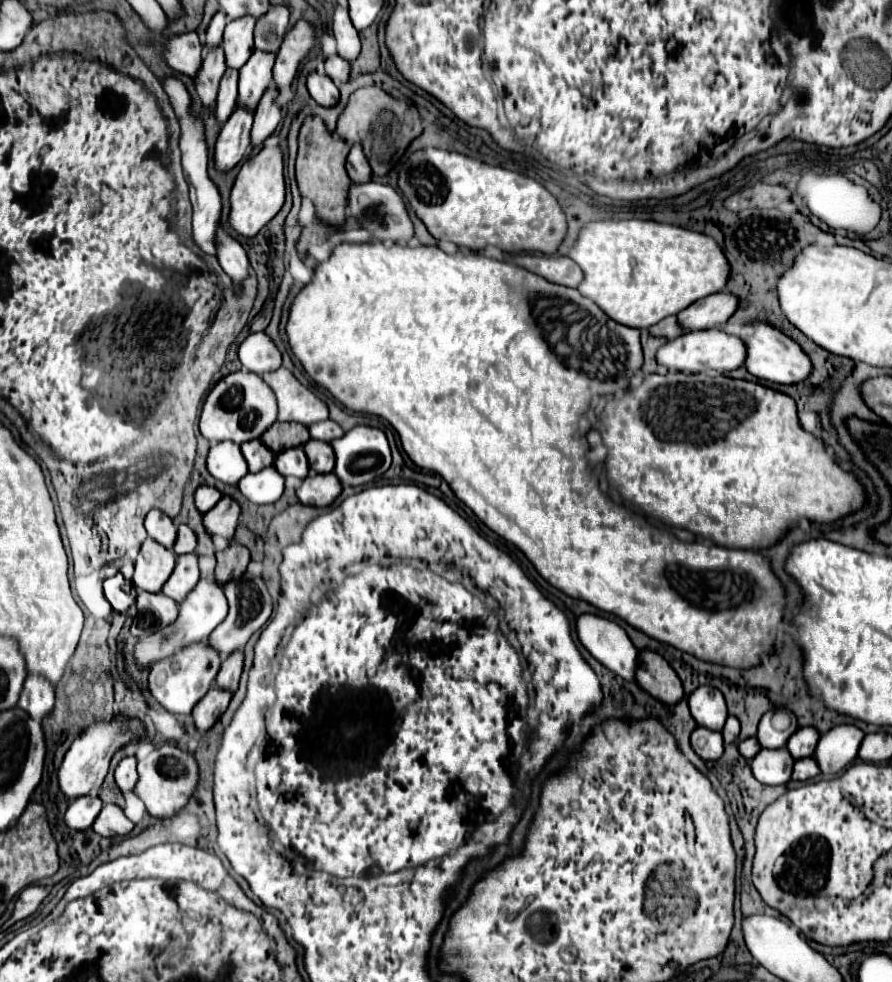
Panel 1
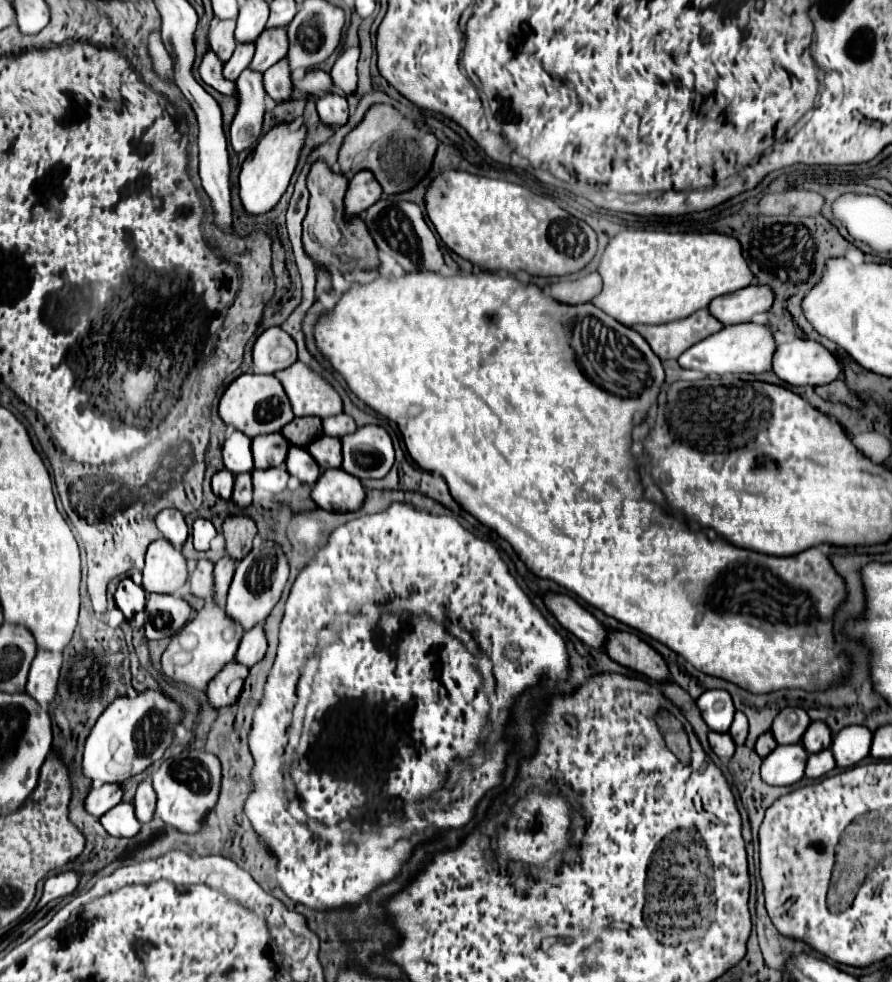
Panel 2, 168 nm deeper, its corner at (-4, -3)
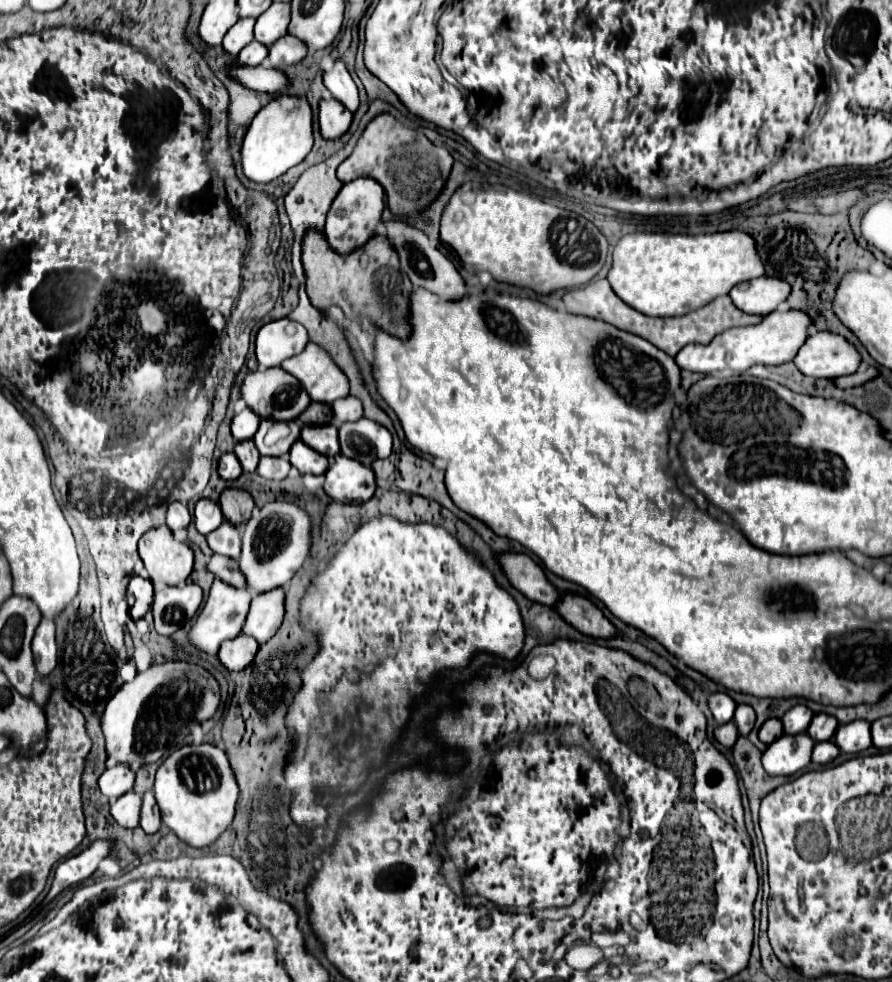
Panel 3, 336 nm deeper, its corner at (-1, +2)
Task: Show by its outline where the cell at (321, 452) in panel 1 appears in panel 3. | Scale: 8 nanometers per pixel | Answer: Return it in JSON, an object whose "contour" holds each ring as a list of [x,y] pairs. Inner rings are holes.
{"contour":[[[333,424],[325,426],[307,426],[301,430],[301,440],[311,446],[313,450],[333,458],[339,454],[339,438],[337,438],[337,428]]]}

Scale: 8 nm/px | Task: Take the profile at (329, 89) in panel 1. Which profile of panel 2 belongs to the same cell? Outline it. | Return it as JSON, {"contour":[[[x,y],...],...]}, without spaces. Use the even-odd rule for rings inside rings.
{"contour":[[[324,93],[316,99],[320,119],[330,127],[340,127],[348,121],[348,103],[346,97],[336,93]]]}

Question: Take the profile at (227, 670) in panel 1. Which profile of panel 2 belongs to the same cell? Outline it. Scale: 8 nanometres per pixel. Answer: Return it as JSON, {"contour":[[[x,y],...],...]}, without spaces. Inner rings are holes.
{"contour":[[[254,627],[244,633],[234,661],[238,661],[240,665],[246,665],[246,667],[252,667],[264,657],[264,653],[266,653],[264,631],[262,631],[262,627]]]}

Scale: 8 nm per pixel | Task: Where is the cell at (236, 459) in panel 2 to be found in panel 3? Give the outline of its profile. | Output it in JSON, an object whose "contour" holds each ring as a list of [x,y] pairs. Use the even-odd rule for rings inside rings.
{"contour":[[[243,408],[243,410],[233,418],[233,424],[231,424],[233,438],[235,438],[237,442],[253,438],[255,432],[257,432],[257,428],[259,428],[259,422],[261,422],[261,418],[255,416],[255,412],[251,412],[251,408]]]}

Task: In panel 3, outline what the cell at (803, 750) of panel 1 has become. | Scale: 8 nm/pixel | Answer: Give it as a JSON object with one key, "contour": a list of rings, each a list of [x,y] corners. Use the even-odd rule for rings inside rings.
{"contour":[[[815,714],[811,724],[809,724],[809,728],[807,728],[807,732],[809,732],[809,736],[815,742],[823,742],[823,740],[829,740],[835,734],[837,726],[839,726],[839,722],[833,716],[829,716],[829,714]]]}

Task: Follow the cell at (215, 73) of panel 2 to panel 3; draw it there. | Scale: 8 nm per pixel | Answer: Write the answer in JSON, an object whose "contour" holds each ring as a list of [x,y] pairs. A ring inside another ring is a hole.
{"contour":[[[265,64],[261,66],[255,66],[255,68],[249,68],[249,66],[233,66],[229,68],[229,74],[239,80],[243,86],[251,88],[251,90],[257,90],[257,92],[269,92],[269,94],[275,94],[275,92],[281,92],[285,86],[287,86],[287,78],[281,70],[275,70],[275,68],[269,68]]]}

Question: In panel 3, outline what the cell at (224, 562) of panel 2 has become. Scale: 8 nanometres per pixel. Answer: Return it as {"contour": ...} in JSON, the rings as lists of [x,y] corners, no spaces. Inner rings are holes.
{"contour":[[[223,520],[223,524],[207,534],[207,542],[215,554],[223,554],[229,558],[239,558],[241,554],[241,528]]]}

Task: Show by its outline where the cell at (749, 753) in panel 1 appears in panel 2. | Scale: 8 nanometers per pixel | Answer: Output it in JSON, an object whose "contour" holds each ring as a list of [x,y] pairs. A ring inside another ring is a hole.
{"contour":[[[766,731],[766,733],[762,733],[760,737],[758,737],[758,741],[756,741],[756,753],[758,753],[758,757],[766,757],[770,751],[774,751],[776,749],[776,741],[774,741],[774,737],[772,737],[772,733],[770,731]]]}

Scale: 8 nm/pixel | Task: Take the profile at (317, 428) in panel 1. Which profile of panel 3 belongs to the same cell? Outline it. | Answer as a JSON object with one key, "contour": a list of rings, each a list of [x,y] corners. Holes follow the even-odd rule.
{"contour":[[[345,396],[343,400],[335,400],[335,404],[333,404],[333,416],[335,416],[337,424],[359,420],[363,416],[363,404],[355,396]]]}

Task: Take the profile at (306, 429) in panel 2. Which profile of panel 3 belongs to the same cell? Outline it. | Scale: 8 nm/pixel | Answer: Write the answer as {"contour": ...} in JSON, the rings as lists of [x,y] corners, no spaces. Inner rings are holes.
{"contour":[[[313,402],[313,404],[299,416],[299,420],[301,420],[303,424],[313,424],[313,426],[319,426],[319,424],[331,424],[331,422],[333,422],[331,406],[329,406],[329,404]]]}

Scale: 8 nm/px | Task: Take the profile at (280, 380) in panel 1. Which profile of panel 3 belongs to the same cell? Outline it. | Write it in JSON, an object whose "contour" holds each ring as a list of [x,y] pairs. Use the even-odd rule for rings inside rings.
{"contour":[[[307,344],[305,350],[281,364],[283,370],[293,374],[309,392],[313,402],[333,404],[337,398],[349,394],[349,380],[343,370],[333,362],[327,350],[317,344]]]}

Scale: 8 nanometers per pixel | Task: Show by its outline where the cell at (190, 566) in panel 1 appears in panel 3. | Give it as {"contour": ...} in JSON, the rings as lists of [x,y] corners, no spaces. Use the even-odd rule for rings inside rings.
{"contour":[[[211,556],[207,562],[209,572],[213,572],[223,582],[235,586],[235,588],[247,588],[247,582],[243,580],[243,574],[239,572],[237,560],[231,560],[229,556]]]}

